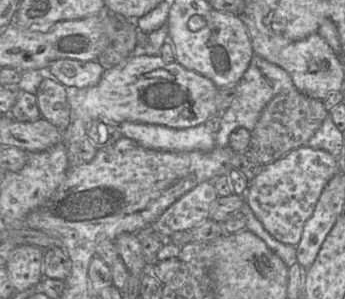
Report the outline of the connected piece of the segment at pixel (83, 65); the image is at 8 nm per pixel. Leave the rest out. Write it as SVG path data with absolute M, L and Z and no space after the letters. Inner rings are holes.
M58 59L49 64L46 72L65 87L83 89L96 85L105 70L98 61Z

